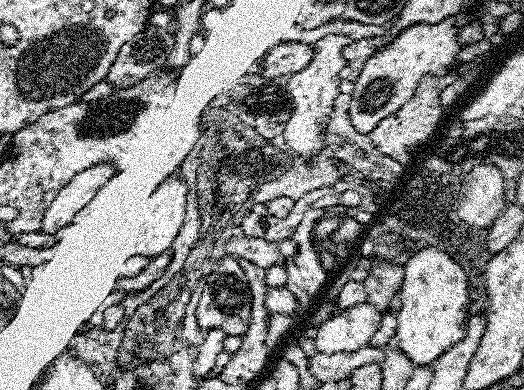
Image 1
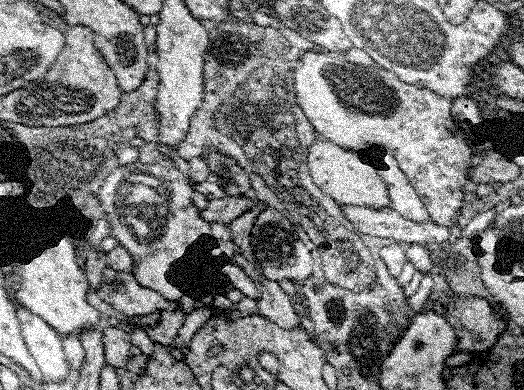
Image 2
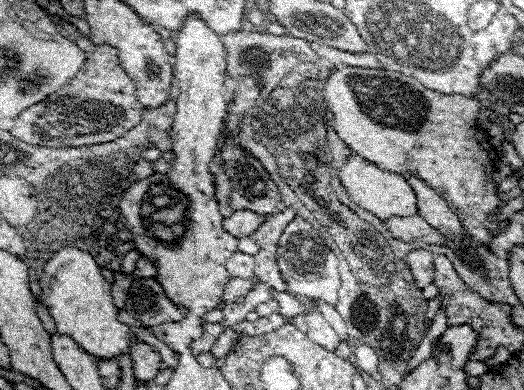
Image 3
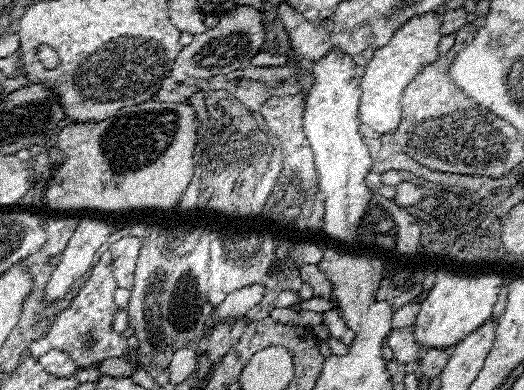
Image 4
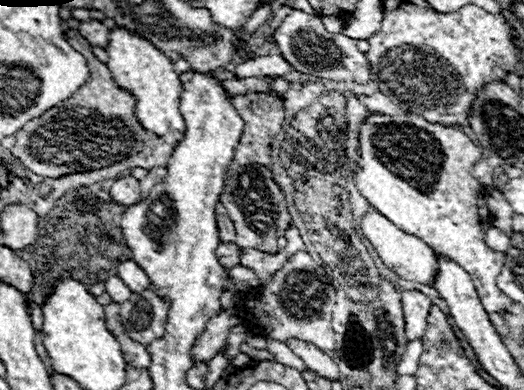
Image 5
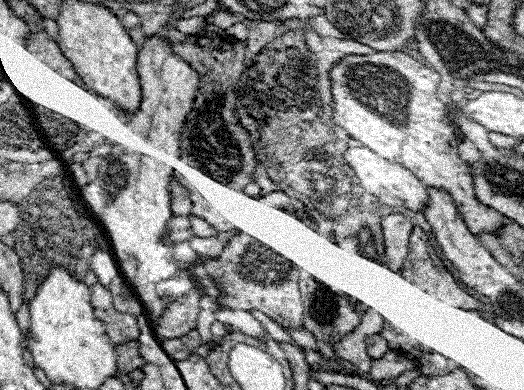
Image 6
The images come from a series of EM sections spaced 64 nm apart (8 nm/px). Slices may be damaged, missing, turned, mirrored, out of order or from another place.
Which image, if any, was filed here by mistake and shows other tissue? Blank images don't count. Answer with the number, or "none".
none

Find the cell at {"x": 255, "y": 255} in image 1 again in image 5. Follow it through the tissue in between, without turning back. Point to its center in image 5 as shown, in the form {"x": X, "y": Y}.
{"x": 228, "y": 254}

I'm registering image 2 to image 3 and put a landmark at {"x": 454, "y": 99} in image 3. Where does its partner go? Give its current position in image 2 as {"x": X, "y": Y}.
{"x": 431, "y": 93}

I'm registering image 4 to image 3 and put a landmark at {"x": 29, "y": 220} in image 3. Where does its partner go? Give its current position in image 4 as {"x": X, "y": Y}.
{"x": 509, "y": 245}

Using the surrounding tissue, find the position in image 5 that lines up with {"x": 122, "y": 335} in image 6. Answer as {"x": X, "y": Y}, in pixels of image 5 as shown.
{"x": 132, "y": 358}

